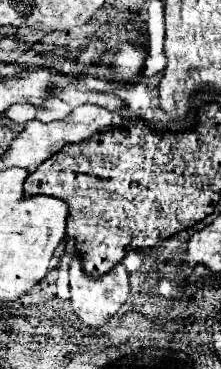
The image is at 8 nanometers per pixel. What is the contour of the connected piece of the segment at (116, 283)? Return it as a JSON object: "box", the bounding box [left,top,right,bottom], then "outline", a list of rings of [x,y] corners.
{"box":[70,251,130,329],"outline":[[[76,251],[72,255],[72,263],[70,263],[70,293],[72,293],[72,307],[74,307],[80,323],[84,327],[96,329],[96,327],[104,325],[110,317],[114,317],[126,303],[128,293],[130,293],[130,275],[128,275],[124,263],[120,263],[114,269],[110,269],[108,273],[104,273],[104,277],[88,277],[88,273],[84,273],[84,267],[82,267],[82,257]]]}

